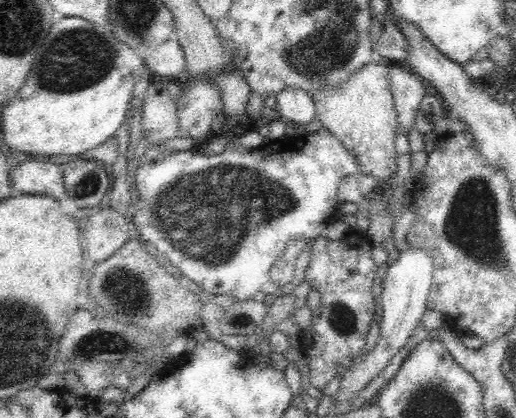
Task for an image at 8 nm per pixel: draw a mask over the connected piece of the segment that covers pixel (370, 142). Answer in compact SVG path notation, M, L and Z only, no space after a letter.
M376 57L336 89L324 89L313 97L315 117L355 157L360 174L374 176L381 183L386 183L397 171L397 112L390 89L389 69L389 61Z

